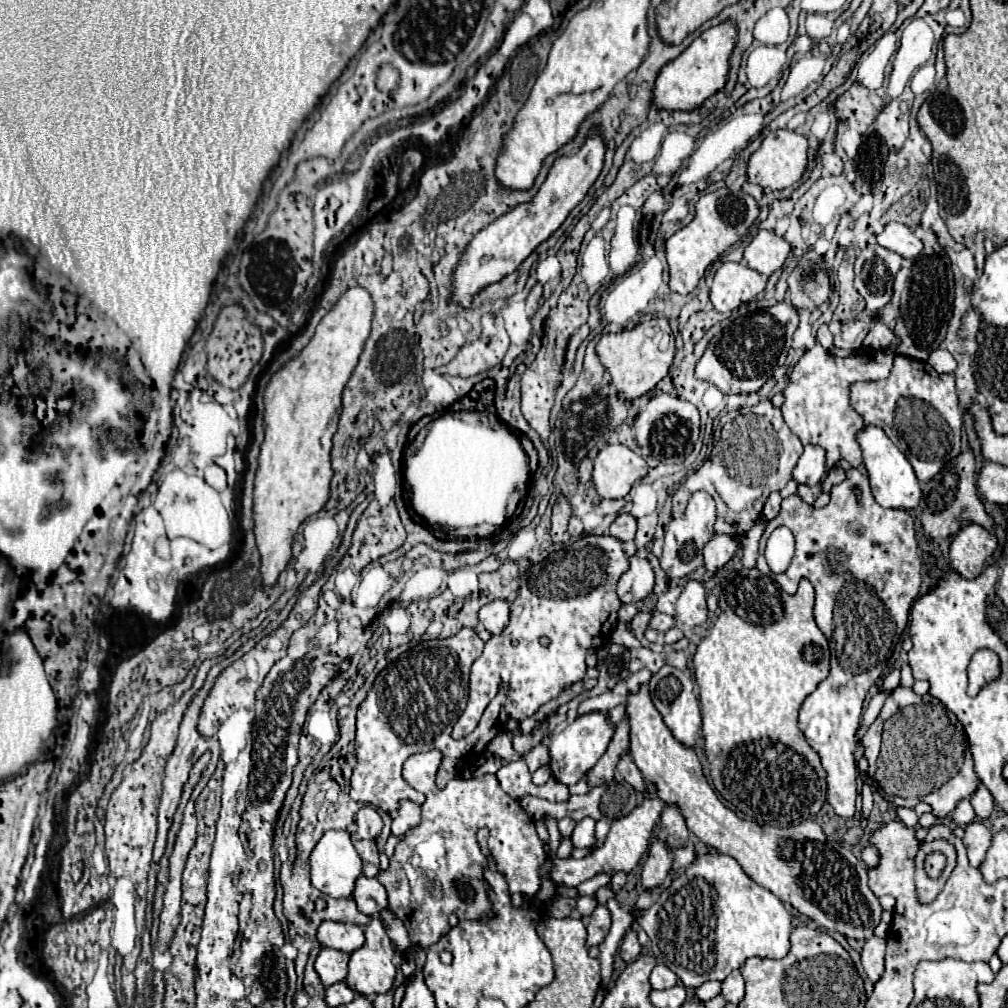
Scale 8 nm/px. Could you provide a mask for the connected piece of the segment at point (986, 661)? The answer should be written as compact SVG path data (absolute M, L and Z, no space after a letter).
M986 649L978 651L969 663L967 675L968 694L974 697L980 691L982 683L998 677L998 657L992 651L986 651Z

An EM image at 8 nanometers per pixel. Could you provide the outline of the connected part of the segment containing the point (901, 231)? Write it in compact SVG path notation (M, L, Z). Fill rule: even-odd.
M888 223L884 227L884 231L878 235L878 243L902 257L916 257L922 251L922 241L912 233L910 227L906 227L904 223Z

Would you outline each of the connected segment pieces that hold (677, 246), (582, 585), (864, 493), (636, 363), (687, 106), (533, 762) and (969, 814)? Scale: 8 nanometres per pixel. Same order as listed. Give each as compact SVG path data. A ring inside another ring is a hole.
M718 189L698 199L696 203L696 215L694 219L676 231L666 241L666 259L670 267L670 289L688 295L696 289L698 281L704 275L704 269L718 259L730 245L740 241L740 237L746 235L748 227L756 221L760 209L754 201L754 197L746 195L744 191L732 193L730 189Z
M584 535L580 541L574 541L546 557L546 561L534 565L522 579L520 579L520 591L516 601L510 607L510 623L500 635L492 635L482 655L474 661L470 671L470 697L468 707L454 725L454 739L460 739L474 731L478 725L478 719L482 717L482 711L486 707L486 671L490 671L490 665L500 665L498 673L502 679L510 685L510 695L506 701L506 712L512 719L523 721L538 711L540 705L554 699L562 689L574 685L576 681L582 681L586 673L586 651L590 647L604 645L606 635L618 621L616 611L620 609L620 599L616 595L616 585L622 573L628 569L628 557L622 549L622 541L618 541L612 535ZM548 637L550 643L542 645L540 639Z
M850 469L846 473L846 479L840 485L834 485L830 491L830 503L824 509L814 509L812 505L804 503L798 495L792 495L782 501L780 513L768 521L764 535L760 539L760 553L758 553L758 565L764 575L772 577L786 593L794 593L798 587L798 581L802 577L810 579L816 589L816 605L814 605L814 619L822 633L830 641L830 673L824 681L818 683L814 693L810 693L802 707L798 725L808 741L808 745L820 755L822 765L826 769L826 785L828 785L828 803L836 811L836 815L844 819L854 817L854 801L856 801L856 761L854 761L854 749L856 749L856 729L862 715L862 703L868 693L868 689L880 679L882 671L886 669L888 657L892 655L892 649L898 645L902 631L906 629L910 607L914 599L918 597L918 589L922 583L922 559L920 549L916 543L914 533L914 519L904 509L886 509L880 507L872 493L868 477L862 475L858 469ZM776 527L788 527L796 537L796 553L792 559L792 565L786 573L774 575L768 571L766 559L764 559L764 547L766 539Z
M658 317L638 323L630 331L602 335L596 345L596 353L604 369L610 373L610 383L618 389L618 395L624 395L628 401L632 401L654 389L656 383L668 375L674 357L674 335L668 319Z
M730 21L702 31L702 35L694 39L676 59L668 61L660 69L652 89L652 105L666 111L692 111L700 107L710 95L720 91L726 83L728 57L734 49L734 39L736 31L734 23Z
M544 743L532 747L524 757L522 757L530 769L530 773L534 773L540 765L546 765L550 761L550 755L548 755L548 747Z
M962 799L958 805L956 805L956 809L954 809L954 813L952 813L952 821L956 823L956 825L968 825L968 823L972 823L974 821L974 817L976 817L976 813L974 813L974 809L972 809L972 805L970 805L970 801L968 799Z

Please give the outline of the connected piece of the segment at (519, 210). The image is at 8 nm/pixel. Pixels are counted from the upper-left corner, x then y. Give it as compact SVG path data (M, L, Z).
M594 127L594 133L590 133L584 141L584 145L574 155L564 155L554 161L550 167L546 181L538 189L538 193L528 201L516 205L506 215L498 217L494 223L484 227L466 249L466 255L462 255L462 263L454 271L454 301L462 307L470 307L470 301L474 293L478 293L482 287L500 281L508 273L514 273L518 265L542 243L546 241L568 217L568 213L584 199L588 189L598 179L602 165L604 165L604 139L602 129Z

